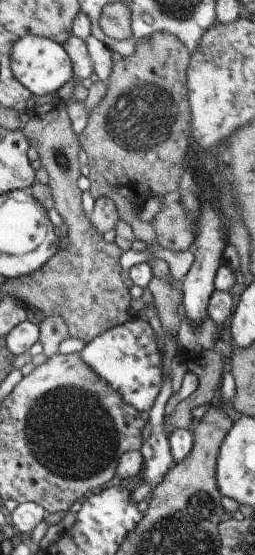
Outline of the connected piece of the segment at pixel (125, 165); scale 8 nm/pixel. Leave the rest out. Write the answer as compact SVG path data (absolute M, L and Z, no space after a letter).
M167 31L157 32L137 45L133 55L114 63L106 97L89 111L86 126L79 134L81 149L89 153L86 178L91 177L99 187L99 193L89 189L89 195L95 201L101 197L111 199L117 205L119 220L131 227L150 225L137 217L147 199L178 191L192 123L188 70L193 53Z

